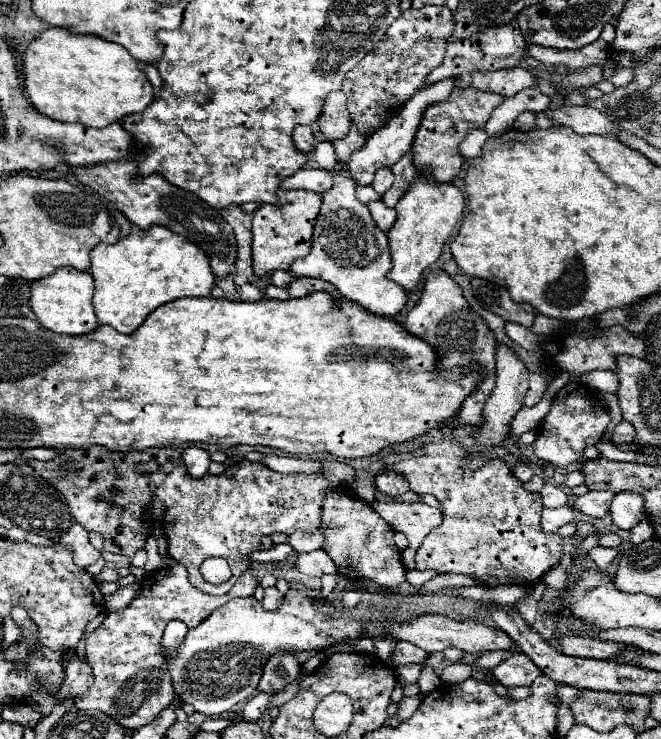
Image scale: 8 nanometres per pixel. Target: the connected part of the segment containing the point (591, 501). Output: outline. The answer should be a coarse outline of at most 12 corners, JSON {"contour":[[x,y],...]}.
{"contour":[[615,492],[579,496],[573,506],[589,516],[601,518],[609,512]]}

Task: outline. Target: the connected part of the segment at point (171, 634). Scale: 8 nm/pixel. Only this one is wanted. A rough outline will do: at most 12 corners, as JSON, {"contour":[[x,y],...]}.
{"contour":[[170,621],[162,645],[177,652],[188,628],[182,621]]}

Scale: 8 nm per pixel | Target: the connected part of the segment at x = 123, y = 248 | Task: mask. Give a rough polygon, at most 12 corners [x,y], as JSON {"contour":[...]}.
{"contour":[[157,224],[91,250],[97,320],[137,330],[209,296],[205,252]]}

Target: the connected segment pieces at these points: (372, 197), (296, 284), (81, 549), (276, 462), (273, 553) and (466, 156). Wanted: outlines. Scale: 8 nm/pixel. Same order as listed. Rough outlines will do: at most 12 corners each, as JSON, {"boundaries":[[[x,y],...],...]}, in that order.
{"boundaries":[[[356,185],[355,195],[364,204],[381,196],[371,186]],[[293,278],[291,298],[303,298],[311,292],[329,292],[341,298],[337,288],[317,278]],[[81,524],[61,532],[57,546],[69,548],[81,568],[99,560]],[[265,456],[265,466],[277,472],[315,472],[317,460]],[[287,544],[251,552],[253,562],[280,562],[294,552]],[[471,130],[459,144],[463,160],[481,156],[487,132]]]}

